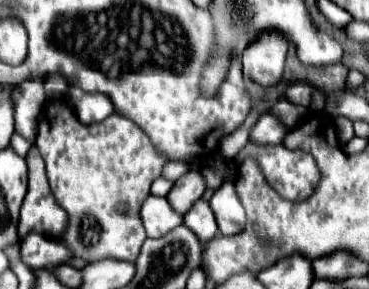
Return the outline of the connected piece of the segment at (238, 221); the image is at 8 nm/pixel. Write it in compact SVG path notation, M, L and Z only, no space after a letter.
M231 179L225 181L215 191L215 195L211 197L209 203L211 203L211 209L215 213L219 231L223 235L237 235L245 229L245 211L243 211L239 197L237 197L235 183Z

